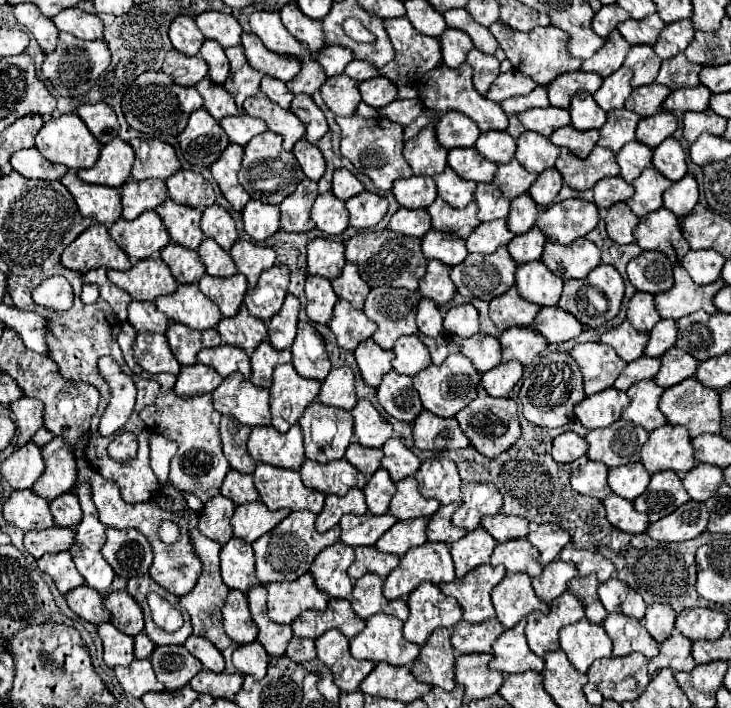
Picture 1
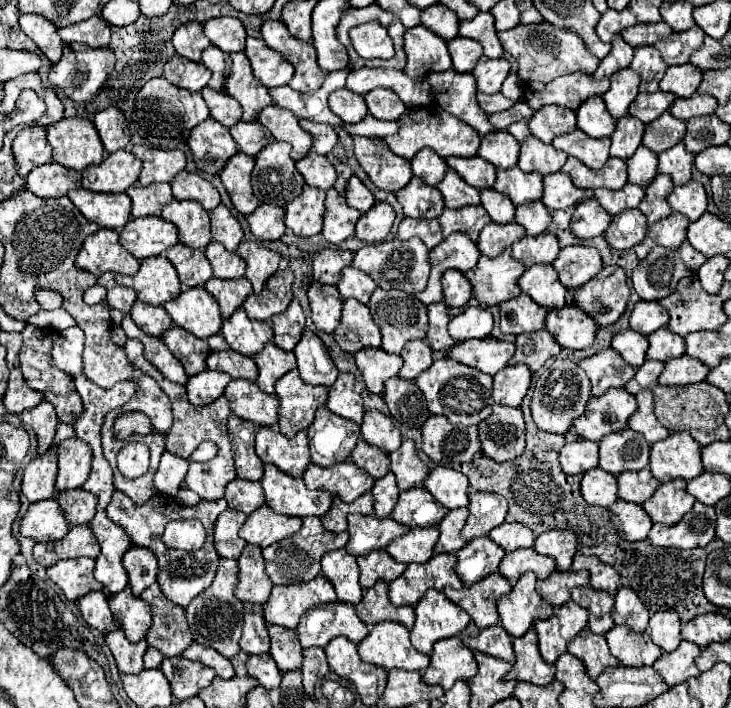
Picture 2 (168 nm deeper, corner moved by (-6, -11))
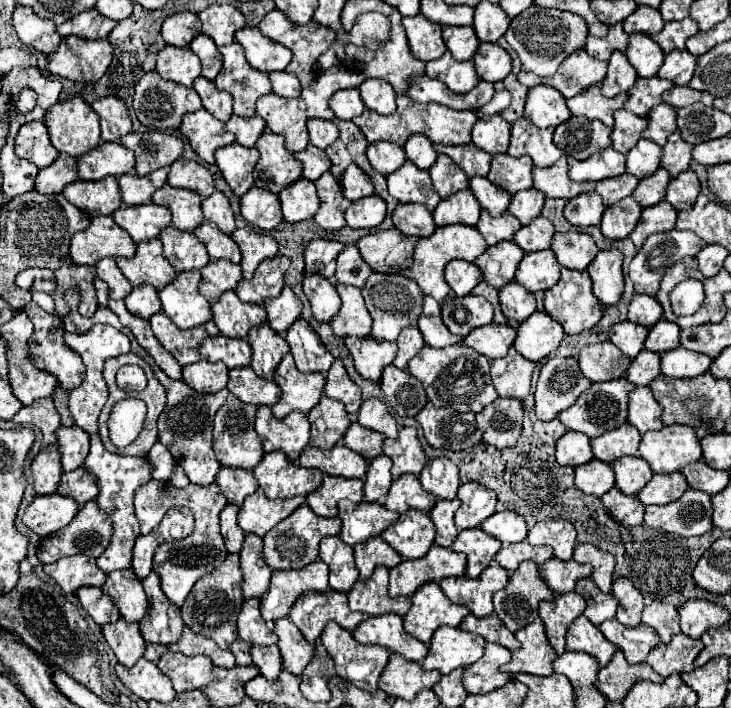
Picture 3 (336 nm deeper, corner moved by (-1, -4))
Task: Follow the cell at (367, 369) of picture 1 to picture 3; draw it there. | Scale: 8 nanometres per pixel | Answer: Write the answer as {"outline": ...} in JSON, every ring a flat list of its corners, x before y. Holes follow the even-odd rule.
{"outline":[[345,337,345,345,351,351,351,357,353,357,353,363,355,363,357,373,363,379,369,379,369,381,379,381,381,369,385,369,387,365,391,365,393,359,395,359,395,353,397,353,397,343,377,341,373,337,363,337,363,339,359,339,359,337]]}

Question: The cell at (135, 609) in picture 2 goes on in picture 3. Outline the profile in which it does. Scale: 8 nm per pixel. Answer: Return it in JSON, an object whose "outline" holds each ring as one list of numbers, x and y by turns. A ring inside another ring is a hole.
{"outline":[[121,569,107,575,101,587,115,603,125,621,141,621,147,613,147,595,133,569]]}

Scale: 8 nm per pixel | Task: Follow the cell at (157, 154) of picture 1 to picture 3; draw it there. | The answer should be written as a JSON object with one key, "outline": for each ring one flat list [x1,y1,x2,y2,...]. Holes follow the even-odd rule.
{"outline":[[131,131,125,137,121,137,121,143,135,153,137,175,169,167,183,155,183,141,163,131]]}

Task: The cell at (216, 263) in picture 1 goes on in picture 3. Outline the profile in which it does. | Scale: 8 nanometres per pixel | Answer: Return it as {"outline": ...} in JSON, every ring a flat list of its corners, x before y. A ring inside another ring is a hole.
{"outline":[[205,221,193,233,207,247,211,261,219,261,219,259,227,259,227,261,233,261,233,263,241,261,241,251,237,247,237,243,229,235,219,231,219,227,215,223]]}

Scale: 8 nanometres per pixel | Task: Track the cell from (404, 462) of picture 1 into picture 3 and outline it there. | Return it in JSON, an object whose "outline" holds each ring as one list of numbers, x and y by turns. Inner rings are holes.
{"outline":[[403,427,399,429,397,439,385,439,383,453,393,461,393,469,391,469,393,479,397,479,403,473,419,475,427,463,427,457,417,439,415,427]]}

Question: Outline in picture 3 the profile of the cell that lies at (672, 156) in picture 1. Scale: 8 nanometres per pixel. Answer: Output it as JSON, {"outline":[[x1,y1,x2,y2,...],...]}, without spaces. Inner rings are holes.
{"outline":[[675,131,671,137,667,137,667,143,663,147,663,159,661,167,671,173,671,177,677,177,681,171,689,169,691,163,691,149,693,145,681,139,681,133]]}

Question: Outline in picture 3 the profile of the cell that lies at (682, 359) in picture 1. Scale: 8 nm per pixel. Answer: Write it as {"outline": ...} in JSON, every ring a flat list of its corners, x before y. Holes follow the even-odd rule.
{"outline":[[679,345,671,351,661,353,661,373,667,377,695,377,709,371,711,361,711,357]]}

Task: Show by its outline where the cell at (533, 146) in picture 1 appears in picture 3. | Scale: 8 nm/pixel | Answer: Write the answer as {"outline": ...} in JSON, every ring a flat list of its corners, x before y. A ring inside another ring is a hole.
{"outline":[[525,117,511,125,511,143,507,153,511,157,529,155,537,167,549,167,563,157,563,151,553,143,553,127,539,129]]}

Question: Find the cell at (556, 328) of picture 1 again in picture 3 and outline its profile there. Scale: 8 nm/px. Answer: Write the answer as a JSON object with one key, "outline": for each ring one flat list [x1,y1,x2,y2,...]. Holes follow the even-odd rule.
{"outline":[[565,267,561,271,559,283,545,291,545,311,551,317,555,317,555,321,559,321,563,325,567,335,575,335,575,333,581,333,585,329,591,329,603,317,601,303,593,295,593,285,591,285,589,273,587,271,571,271,571,269,565,269]]}

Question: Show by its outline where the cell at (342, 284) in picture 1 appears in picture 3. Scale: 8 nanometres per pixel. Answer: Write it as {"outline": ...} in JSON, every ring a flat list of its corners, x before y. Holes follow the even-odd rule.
{"outline":[[345,245,345,249,337,257,337,271,335,271,337,281,363,287,371,273,373,269,363,261,357,245]]}

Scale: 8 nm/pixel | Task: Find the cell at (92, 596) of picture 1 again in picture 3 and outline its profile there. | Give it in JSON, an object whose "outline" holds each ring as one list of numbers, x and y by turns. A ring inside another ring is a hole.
{"outline":[[83,587,77,591,77,597,83,609,91,615,97,625,115,623,119,619,119,611,113,601,99,589,99,587]]}

